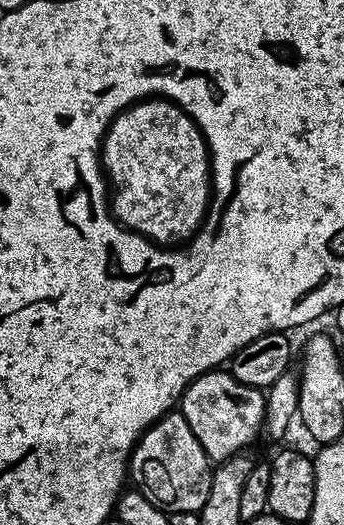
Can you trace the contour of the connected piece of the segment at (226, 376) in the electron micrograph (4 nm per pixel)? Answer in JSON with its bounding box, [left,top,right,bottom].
[179,370,265,462]

